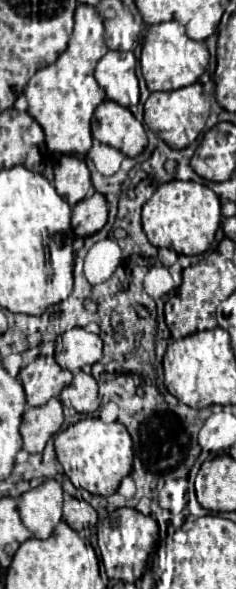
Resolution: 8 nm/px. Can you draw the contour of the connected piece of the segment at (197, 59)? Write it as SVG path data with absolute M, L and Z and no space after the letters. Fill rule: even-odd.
M177 20L153 24L147 28L141 52L141 72L149 92L155 90L177 90L189 84L195 84L209 64L209 50L205 42L191 40L185 32L185 26Z

